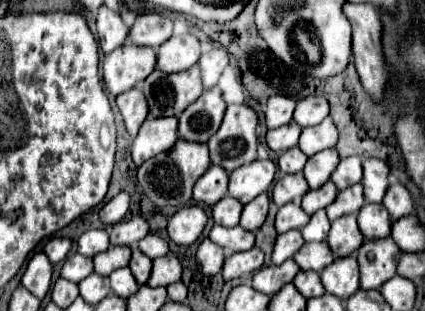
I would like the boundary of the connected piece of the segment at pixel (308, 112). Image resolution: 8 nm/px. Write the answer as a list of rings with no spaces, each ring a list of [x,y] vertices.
[[[305,97],[297,103],[295,113],[293,113],[293,121],[299,127],[311,127],[321,123],[325,117],[329,115],[329,103],[325,97]]]

